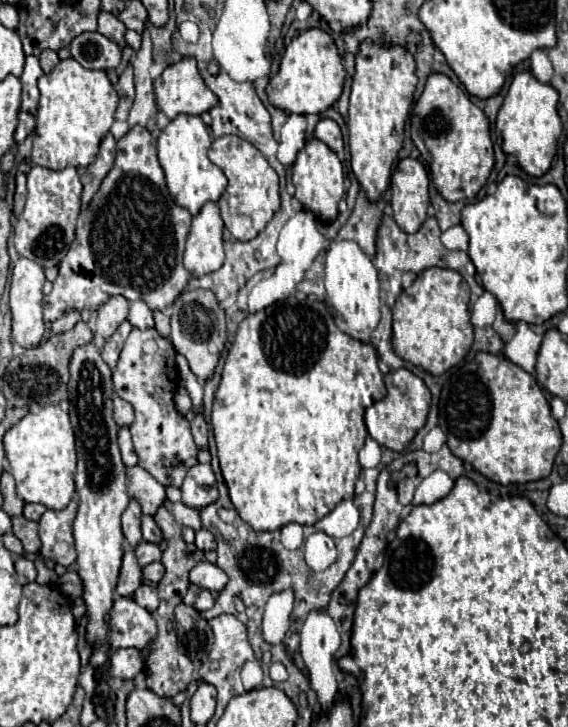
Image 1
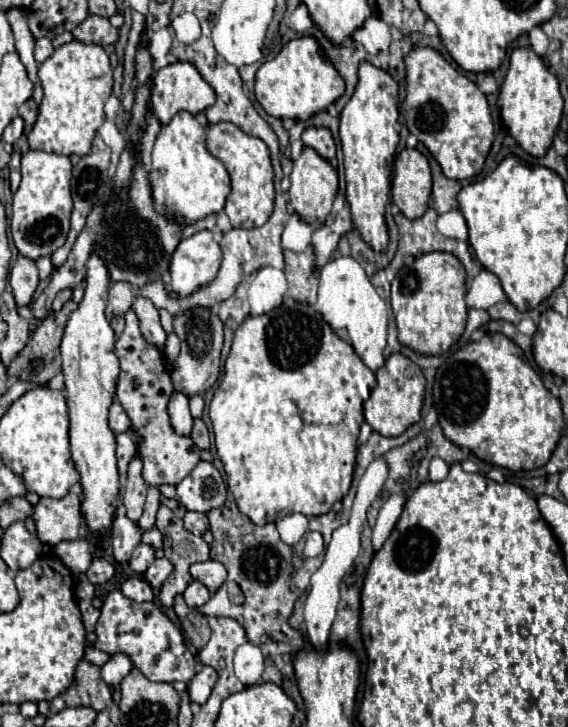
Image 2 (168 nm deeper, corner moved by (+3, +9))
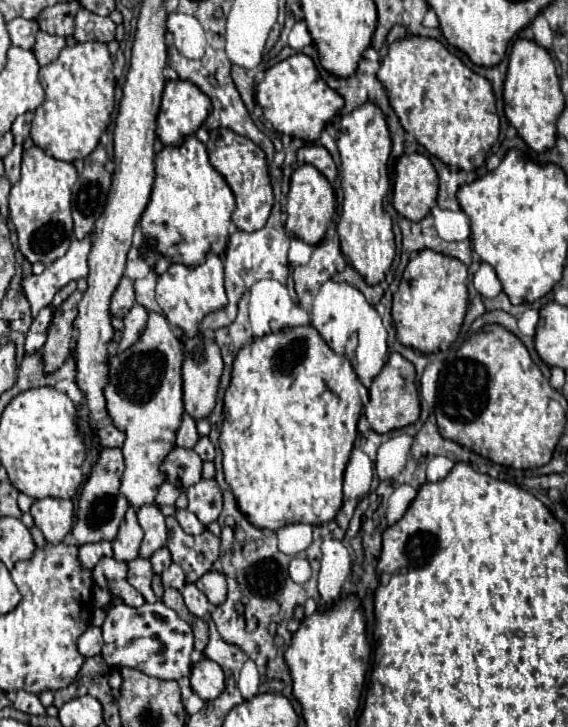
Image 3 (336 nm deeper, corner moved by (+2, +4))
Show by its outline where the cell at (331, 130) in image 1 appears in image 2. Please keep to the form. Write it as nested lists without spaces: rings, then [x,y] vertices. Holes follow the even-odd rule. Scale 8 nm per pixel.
[[[309,127],[303,131],[301,141],[305,147],[311,147],[313,151],[317,151],[323,159],[331,161],[335,157],[335,143],[333,137],[329,133],[329,129],[319,129],[319,127]]]

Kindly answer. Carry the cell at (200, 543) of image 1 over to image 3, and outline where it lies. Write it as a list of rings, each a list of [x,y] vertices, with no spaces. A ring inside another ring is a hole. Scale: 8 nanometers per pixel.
[[[178,510],[176,512],[176,520],[180,522],[180,526],[182,526],[182,530],[186,534],[196,536],[196,534],[202,534],[206,530],[206,526],[192,512],[188,512],[188,510]]]

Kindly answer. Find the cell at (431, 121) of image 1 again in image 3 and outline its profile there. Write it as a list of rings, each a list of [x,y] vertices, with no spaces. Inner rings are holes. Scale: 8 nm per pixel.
[[[408,36],[390,44],[388,56],[382,60],[378,70],[378,78],[384,82],[388,90],[390,104],[400,118],[400,124],[406,132],[410,132],[418,144],[422,144],[432,156],[440,158],[452,170],[478,170],[484,166],[486,156],[492,144],[498,140],[498,114],[494,106],[494,94],[490,82],[478,74],[474,74],[468,66],[460,62],[452,52],[448,52],[438,40],[434,38],[420,38]]]

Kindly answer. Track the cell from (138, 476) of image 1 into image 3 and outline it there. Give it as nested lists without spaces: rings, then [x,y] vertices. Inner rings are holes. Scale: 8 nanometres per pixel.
[[[156,504],[142,506],[138,510],[138,522],[144,530],[144,542],[140,546],[140,556],[150,558],[152,552],[162,548],[166,544],[166,524],[164,524],[164,514]]]

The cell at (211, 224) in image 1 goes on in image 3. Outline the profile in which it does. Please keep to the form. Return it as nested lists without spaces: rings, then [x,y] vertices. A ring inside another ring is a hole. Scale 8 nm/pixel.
[[[206,254],[206,260],[200,266],[170,264],[170,268],[158,278],[156,300],[164,310],[170,324],[182,328],[188,336],[198,334],[198,322],[212,310],[226,306],[224,292],[224,270],[218,254]]]

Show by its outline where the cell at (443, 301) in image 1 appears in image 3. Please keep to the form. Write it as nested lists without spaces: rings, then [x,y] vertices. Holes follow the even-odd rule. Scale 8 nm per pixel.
[[[422,250],[408,262],[392,302],[392,318],[398,342],[422,354],[442,352],[456,340],[468,308],[468,270],[458,258]]]

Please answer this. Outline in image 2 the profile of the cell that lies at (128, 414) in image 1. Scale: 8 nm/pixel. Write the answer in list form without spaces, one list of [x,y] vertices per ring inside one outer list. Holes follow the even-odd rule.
[[[113,403],[111,405],[111,411],[109,411],[109,427],[111,427],[113,433],[125,433],[131,427],[129,417],[127,417],[125,409],[119,403]]]

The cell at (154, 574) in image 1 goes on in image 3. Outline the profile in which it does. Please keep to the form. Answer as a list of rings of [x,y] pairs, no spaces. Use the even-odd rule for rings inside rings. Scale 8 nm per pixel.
[[[170,564],[160,576],[162,576],[164,588],[176,588],[176,590],[180,590],[186,584],[184,582],[184,572],[182,572],[182,568],[178,564]]]

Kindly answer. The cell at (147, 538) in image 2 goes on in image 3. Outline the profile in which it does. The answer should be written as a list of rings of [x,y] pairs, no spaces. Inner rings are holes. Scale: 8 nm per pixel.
[[[160,548],[160,550],[156,550],[156,552],[152,554],[150,562],[152,562],[152,570],[154,570],[156,574],[160,574],[164,568],[168,568],[168,566],[172,564],[172,558],[170,558],[170,552],[168,552],[166,548]]]

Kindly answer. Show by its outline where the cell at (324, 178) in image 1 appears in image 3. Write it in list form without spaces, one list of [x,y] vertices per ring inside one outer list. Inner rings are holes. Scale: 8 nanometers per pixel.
[[[302,164],[294,170],[294,174],[290,178],[290,192],[286,198],[288,198],[288,202],[286,202],[286,212],[288,212],[286,230],[308,244],[320,242],[328,230],[332,216],[334,216],[334,204],[336,204],[334,190],[332,190],[330,182],[312,164]]]

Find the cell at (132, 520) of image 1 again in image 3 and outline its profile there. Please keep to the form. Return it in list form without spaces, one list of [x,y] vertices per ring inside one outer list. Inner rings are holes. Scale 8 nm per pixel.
[[[158,312],[148,314],[146,330],[142,332],[140,342],[130,346],[118,358],[110,358],[110,382],[104,390],[104,396],[112,422],[126,434],[126,442],[122,446],[126,470],[120,492],[136,510],[152,504],[158,486],[166,480],[158,468],[174,446],[176,430],[184,414],[180,366],[180,340],[172,334],[168,320]]]

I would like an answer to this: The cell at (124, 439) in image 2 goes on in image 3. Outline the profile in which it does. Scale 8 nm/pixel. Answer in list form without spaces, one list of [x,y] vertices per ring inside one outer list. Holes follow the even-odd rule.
[[[106,448],[100,452],[98,462],[94,464],[92,476],[88,478],[78,508],[76,508],[76,522],[72,530],[74,542],[86,544],[86,542],[98,542],[98,540],[114,540],[118,534],[118,524],[124,518],[128,510],[128,500],[120,494],[120,478],[124,474],[124,456],[120,448]]]

